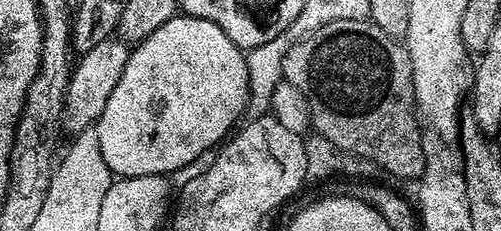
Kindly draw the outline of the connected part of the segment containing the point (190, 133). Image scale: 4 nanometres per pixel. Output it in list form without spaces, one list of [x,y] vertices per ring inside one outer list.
[[[177,16],[161,24],[161,28],[128,53],[127,63],[93,127],[97,144],[101,144],[101,156],[105,156],[105,164],[112,175],[124,178],[150,174],[171,176],[174,170],[189,165],[210,146],[218,147],[240,121],[239,113],[248,109],[248,80],[246,53],[233,44],[217,24],[190,16]]]

